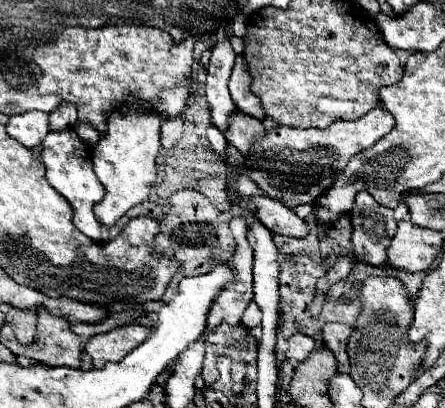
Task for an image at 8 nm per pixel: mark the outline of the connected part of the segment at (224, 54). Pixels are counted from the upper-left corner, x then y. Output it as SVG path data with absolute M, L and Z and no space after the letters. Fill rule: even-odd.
M228 38L218 42L212 48L212 56L208 62L208 76L204 82L206 100L210 104L212 120L220 132L226 130L230 114L236 110L236 104L232 102L232 98L228 94L228 78L232 74L234 58L236 58L236 54L234 54Z

